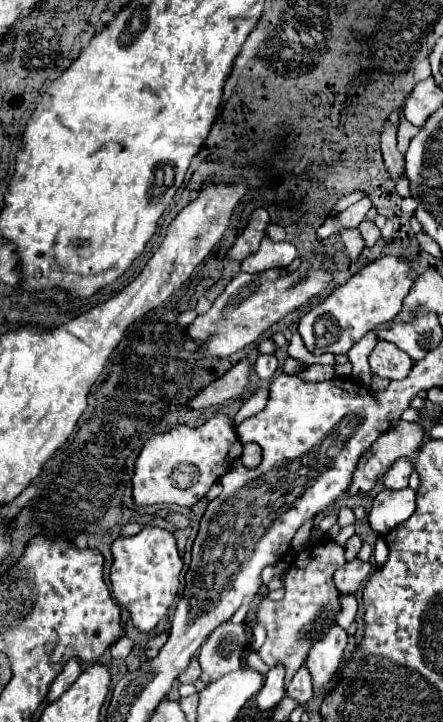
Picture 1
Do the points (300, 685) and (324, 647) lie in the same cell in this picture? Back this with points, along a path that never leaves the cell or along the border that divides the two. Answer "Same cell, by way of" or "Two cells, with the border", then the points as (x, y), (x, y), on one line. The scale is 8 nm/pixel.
Two cells, with the border (305, 663), (312, 676), (312, 687), (314, 688), (315, 694)

